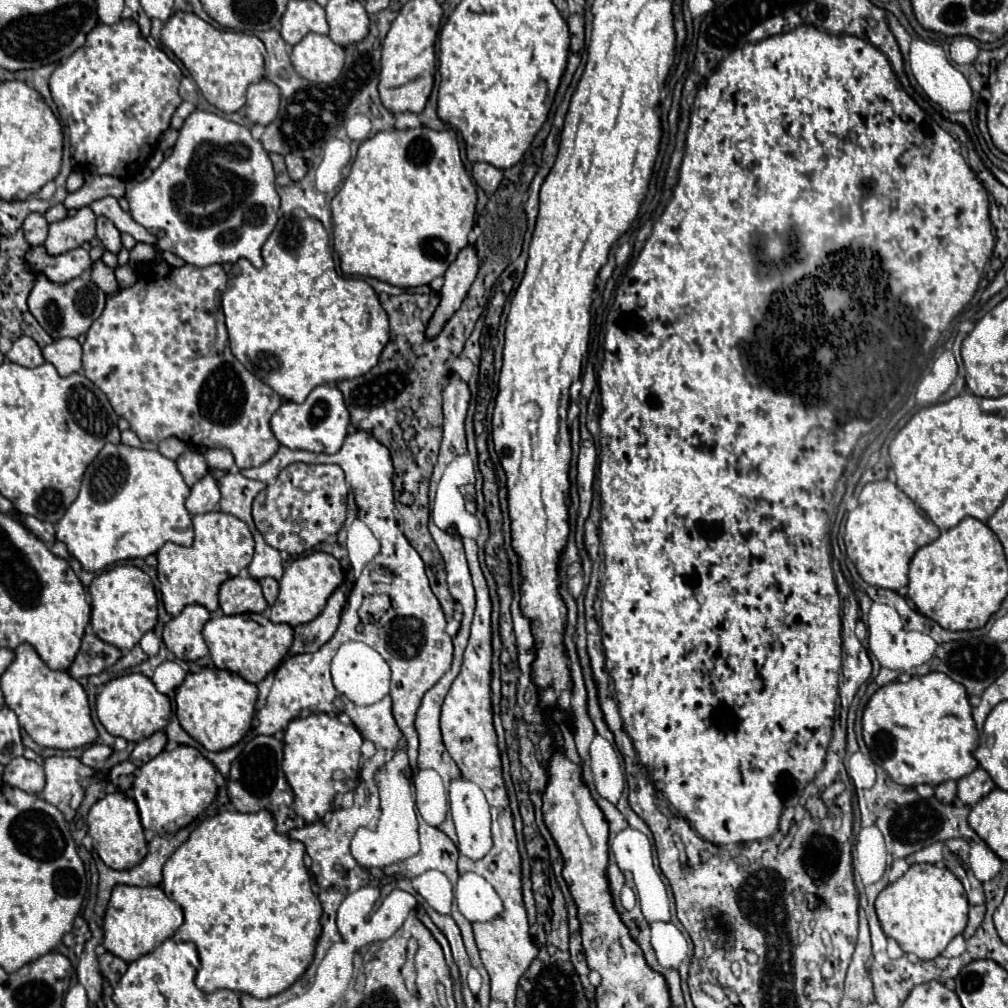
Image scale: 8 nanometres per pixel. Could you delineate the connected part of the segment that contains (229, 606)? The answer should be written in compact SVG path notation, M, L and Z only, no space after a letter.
M228 578L218 592L220 610L224 614L246 614L246 612L264 612L266 600L262 588L254 578Z

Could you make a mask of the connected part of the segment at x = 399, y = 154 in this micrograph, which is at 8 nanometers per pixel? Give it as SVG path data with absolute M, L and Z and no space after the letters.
M414 128L414 130L388 130L388 132L376 132L372 138L364 140L358 148L356 160L352 164L352 170L348 178L344 180L338 194L332 198L332 222L333 222L333 247L340 256L340 268L344 274L358 274L358 276L372 276L382 282L388 282L392 286L400 288L416 288L422 284L430 284L434 278L442 276L446 268L456 260L458 252L468 246L468 234L475 225L476 218L476 185L460 160L460 149L456 142L454 130L436 132L432 128Z

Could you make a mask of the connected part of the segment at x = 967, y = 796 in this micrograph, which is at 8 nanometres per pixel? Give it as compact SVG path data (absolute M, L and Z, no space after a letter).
M976 768L972 774L958 780L958 798L964 804L974 806L980 798L984 798L994 788L996 788L996 784L988 776L988 772L984 772L982 768Z

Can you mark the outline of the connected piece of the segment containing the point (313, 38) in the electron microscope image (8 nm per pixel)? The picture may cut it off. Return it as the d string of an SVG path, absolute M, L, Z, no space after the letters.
M308 34L292 50L294 70L310 82L332 82L344 68L344 48L328 36Z

